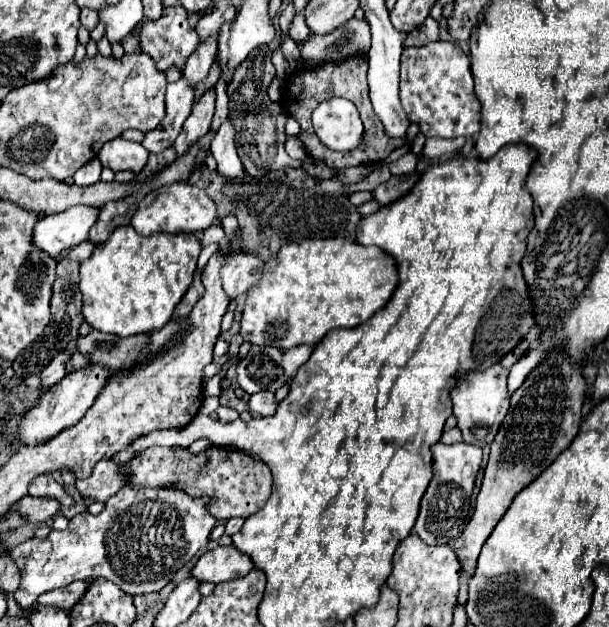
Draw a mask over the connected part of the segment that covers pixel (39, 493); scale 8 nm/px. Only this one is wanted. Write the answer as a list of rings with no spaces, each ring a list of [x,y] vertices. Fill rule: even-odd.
[[[37,475],[29,483],[29,495],[33,495],[33,497],[55,497],[65,507],[73,507],[75,505],[75,499],[51,475]]]

